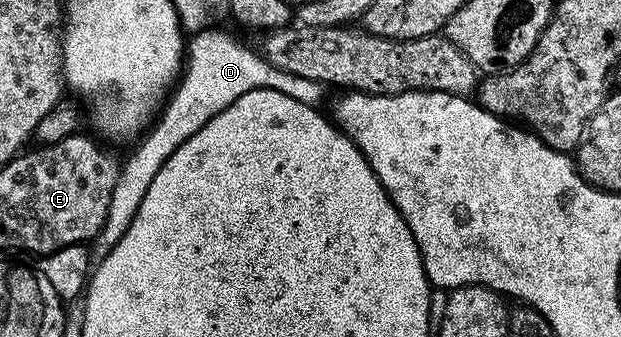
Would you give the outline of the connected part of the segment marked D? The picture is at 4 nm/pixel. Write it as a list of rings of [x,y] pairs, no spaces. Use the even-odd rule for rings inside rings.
[[[214,25],[203,29],[192,34],[188,40],[185,70],[176,89],[168,96],[152,127],[136,144],[137,149],[120,166],[105,225],[95,235],[88,250],[92,266],[98,266],[112,251],[113,245],[128,231],[161,165],[181,144],[203,128],[217,113],[223,112],[233,101],[239,100],[245,93],[269,88],[271,91],[285,93],[287,97],[292,97],[307,107],[316,108],[321,105],[319,103],[323,99],[324,84],[277,69],[260,52],[251,51],[221,28],[223,27]]]

